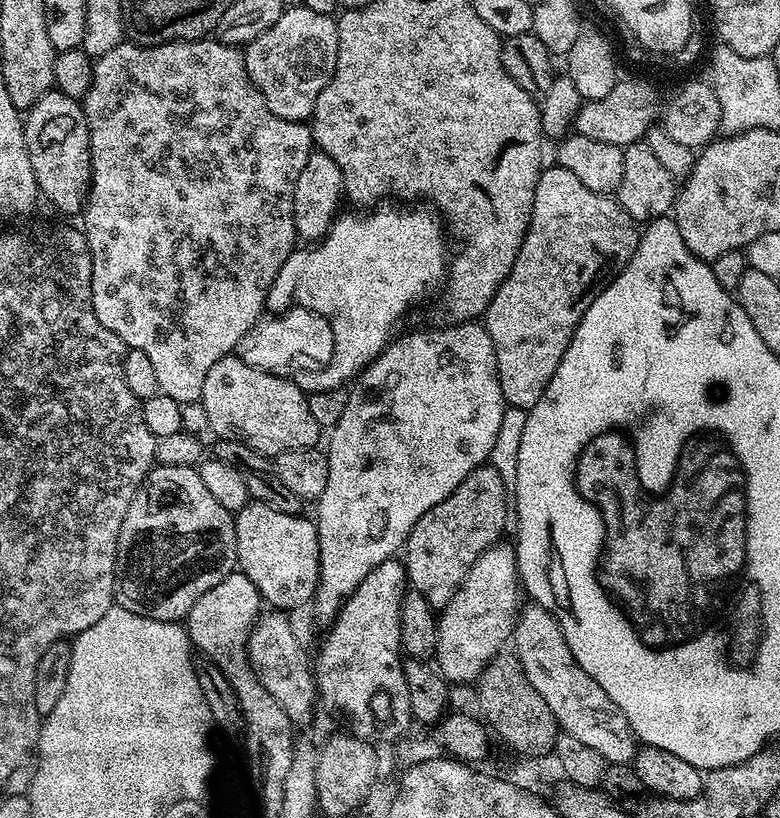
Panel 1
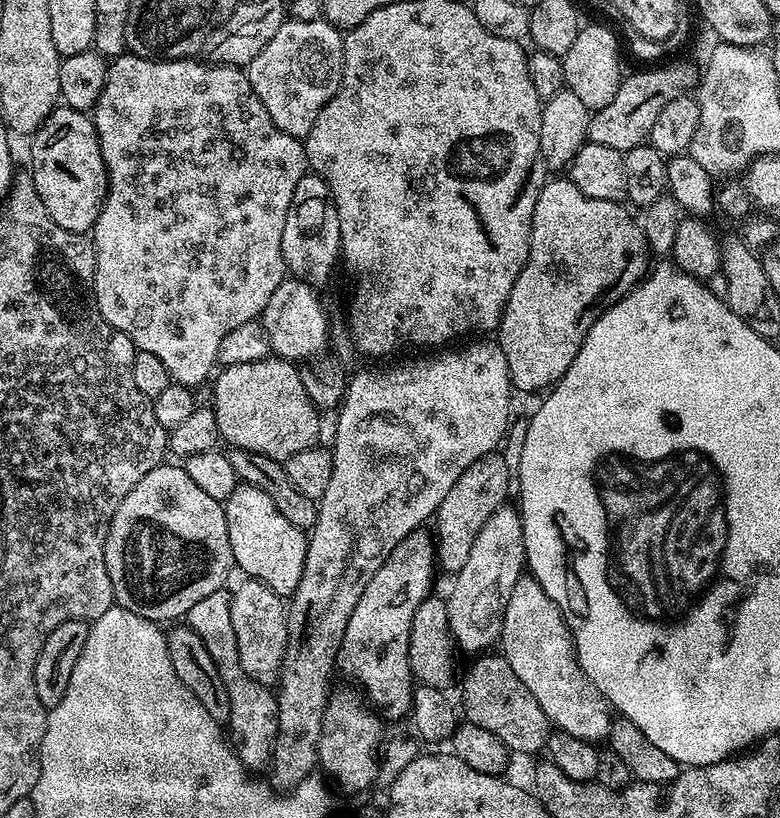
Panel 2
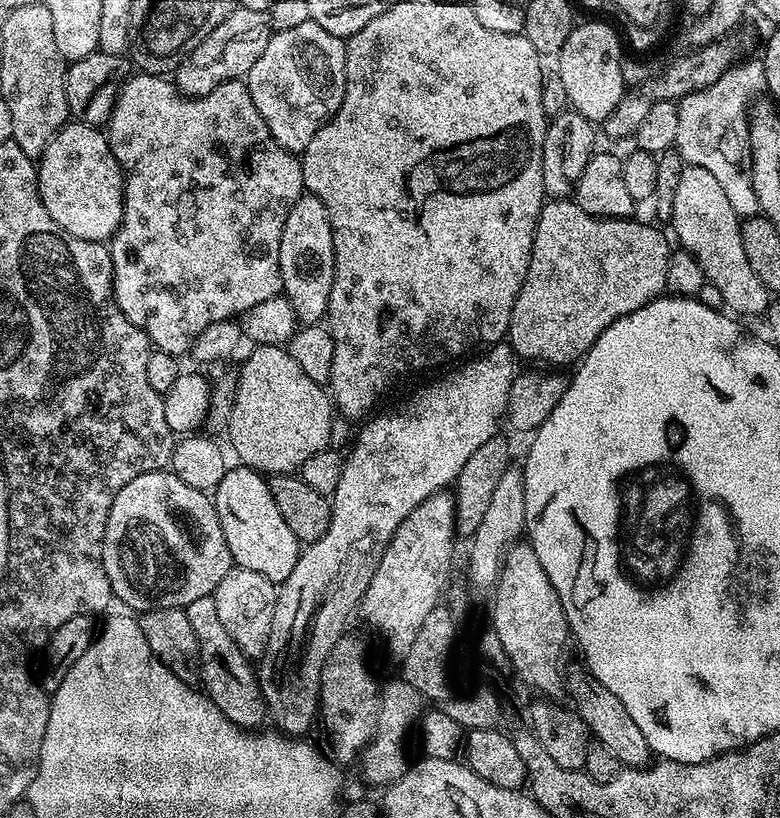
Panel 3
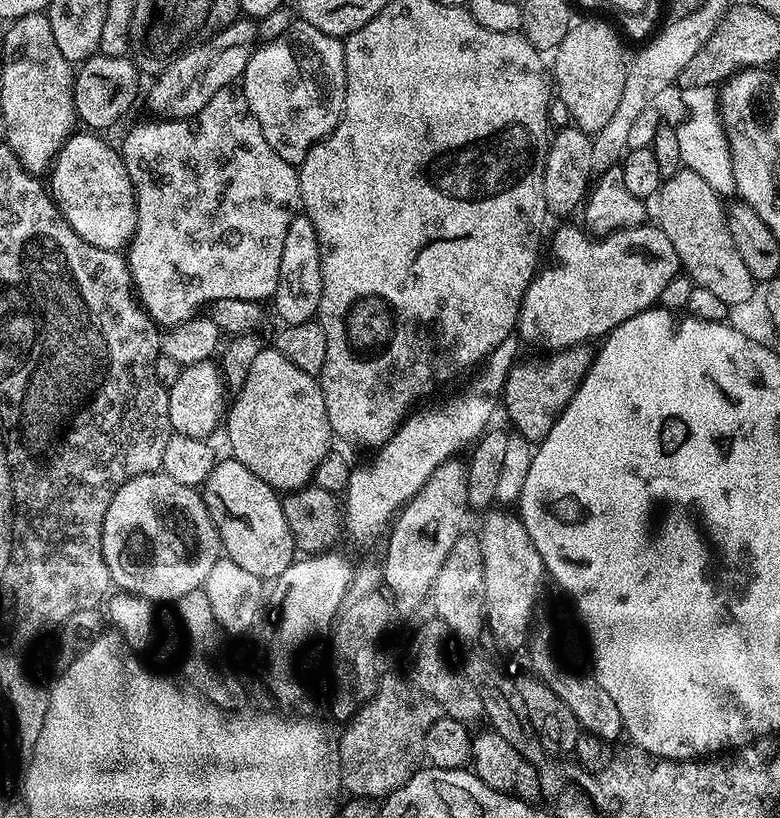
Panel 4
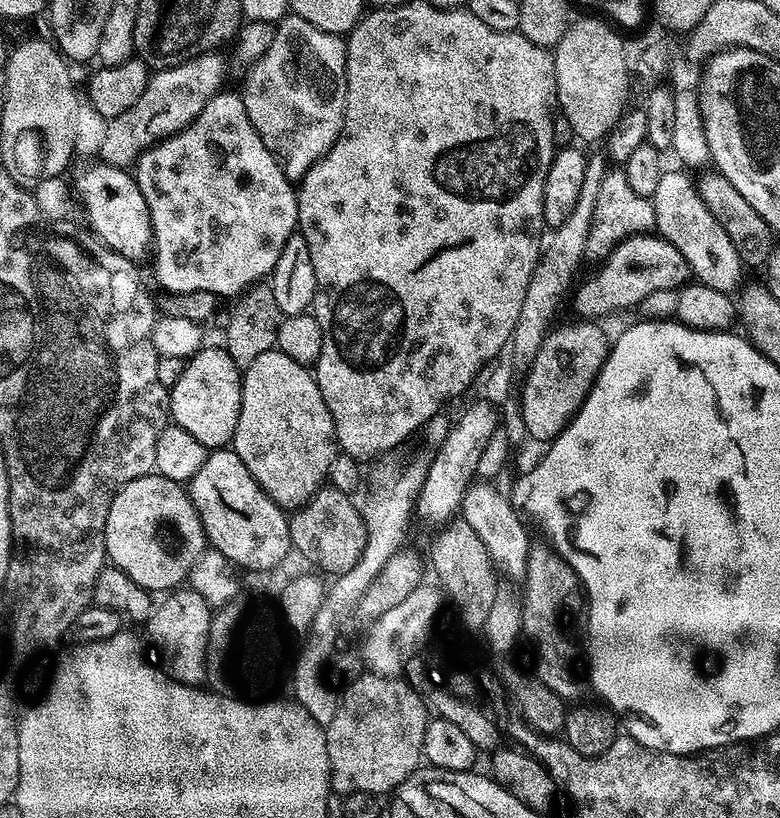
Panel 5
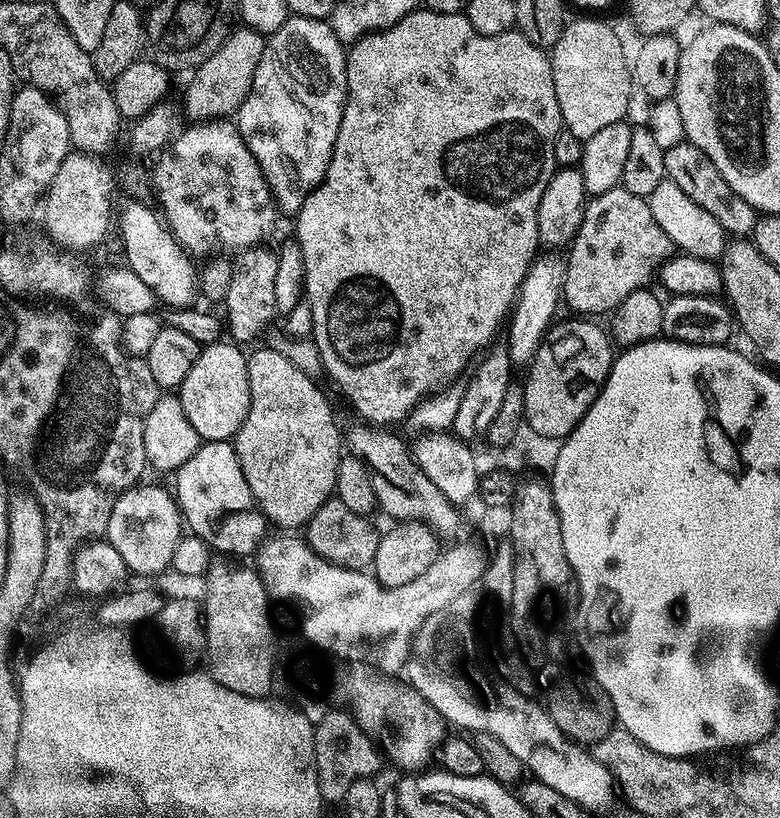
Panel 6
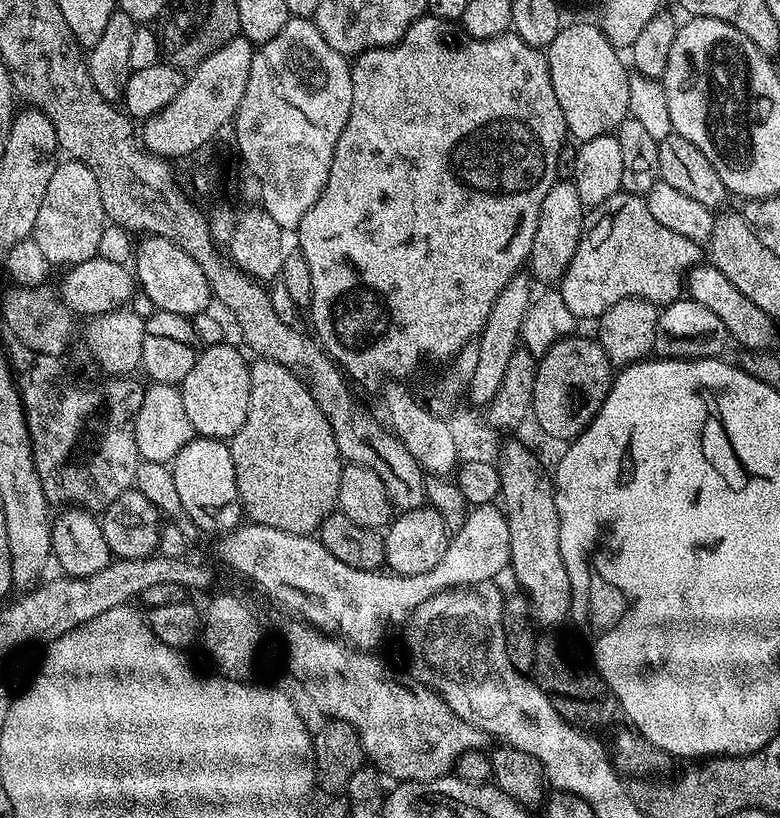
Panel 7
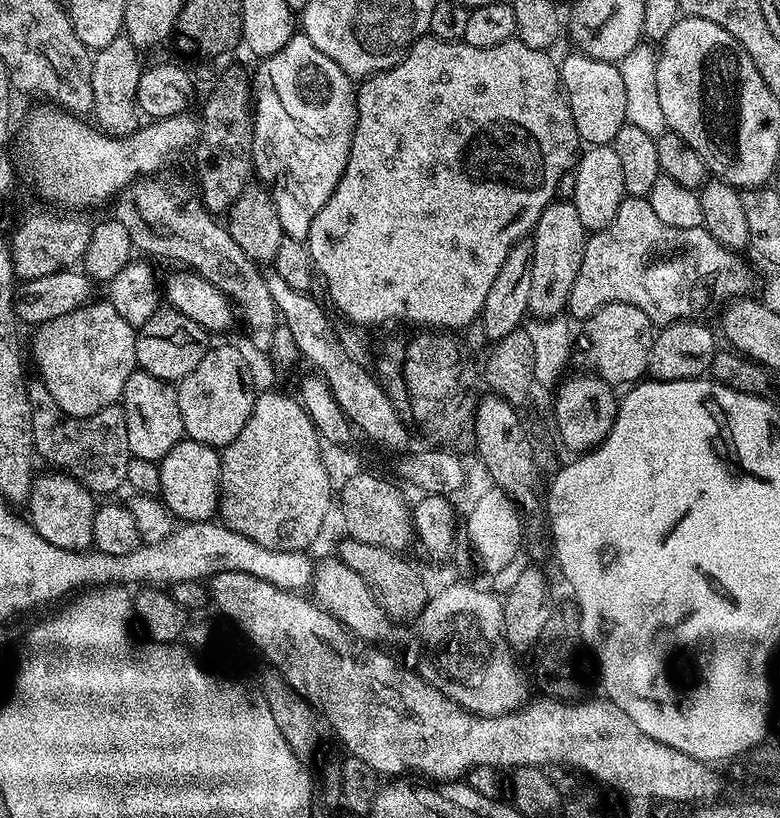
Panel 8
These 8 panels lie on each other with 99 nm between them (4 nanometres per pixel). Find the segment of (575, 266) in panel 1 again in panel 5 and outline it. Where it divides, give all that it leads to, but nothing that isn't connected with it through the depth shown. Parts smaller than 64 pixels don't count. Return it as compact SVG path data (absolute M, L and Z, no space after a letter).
M656 234L629 236L606 257L599 268L600 273L584 284L584 308L588 312L594 311L600 300L604 300L608 308L635 309L646 294L654 294L654 290L680 290L690 280L686 258L674 250L672 243Z

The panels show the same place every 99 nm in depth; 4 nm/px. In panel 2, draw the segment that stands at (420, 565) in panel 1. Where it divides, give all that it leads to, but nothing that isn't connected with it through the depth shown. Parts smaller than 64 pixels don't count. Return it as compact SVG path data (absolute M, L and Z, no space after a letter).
M494 451L488 456L478 458L470 466L466 466L466 470L462 470L458 482L454 482L454 486L450 486L450 491L446 493L446 498L442 498L434 517L436 558L443 571L445 568L449 574L455 574L462 570L478 532L485 525L486 520L504 506L509 499L507 498L508 483L511 480L513 483L513 469L508 468L499 451Z

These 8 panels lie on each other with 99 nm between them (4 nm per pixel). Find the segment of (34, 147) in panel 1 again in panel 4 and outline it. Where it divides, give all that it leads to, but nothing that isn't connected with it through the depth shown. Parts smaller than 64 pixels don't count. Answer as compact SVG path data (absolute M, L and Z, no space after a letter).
M80 130L65 140L60 153L56 155L55 164L50 169L50 195L60 213L66 218L66 222L83 240L90 242L90 246L114 252L123 249L136 233L136 191L130 182L123 155L117 149L115 152L106 141L99 140L96 136L99 135L88 130Z

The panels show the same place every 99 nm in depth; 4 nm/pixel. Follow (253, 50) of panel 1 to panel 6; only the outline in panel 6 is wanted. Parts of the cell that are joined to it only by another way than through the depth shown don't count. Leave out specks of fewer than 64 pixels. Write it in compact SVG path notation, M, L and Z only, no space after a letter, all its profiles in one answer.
M289 15L287 22L277 32L273 32L267 37L264 53L262 54L262 62L258 62L258 70L254 70L254 82L250 86L250 94L246 94L239 112L235 113L234 123L236 129L242 134L246 146L250 150L250 154L254 154L254 158L258 162L258 166L262 170L266 182L270 186L272 197L276 200L277 209L281 213L289 212L289 214L295 214L299 212L302 202L306 202L306 198L322 182L322 178L330 166L334 142L338 138L338 126L342 122L342 114L344 113L344 100L348 96L348 91L346 90L345 59L345 45L336 37L328 20L315 20L314 18L306 18L305 16Z

